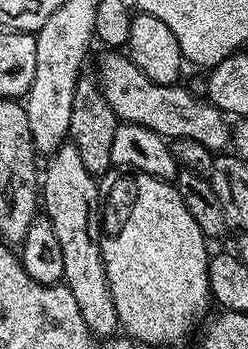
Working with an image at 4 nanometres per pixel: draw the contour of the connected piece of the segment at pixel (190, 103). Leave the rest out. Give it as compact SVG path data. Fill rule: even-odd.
M106 52L98 62L96 77L104 100L108 100L108 108L112 108L123 123L142 125L165 140L196 140L213 152L225 151L231 145L232 126L227 115L205 97L189 94L182 84L161 86L148 80L148 76L144 76L144 72L140 72L125 53Z

